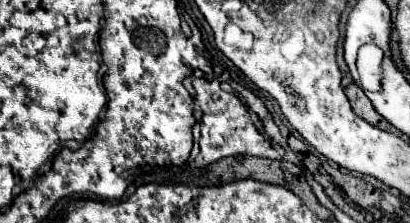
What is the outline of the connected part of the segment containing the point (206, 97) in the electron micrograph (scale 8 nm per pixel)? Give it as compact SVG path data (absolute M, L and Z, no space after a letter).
M196 78L192 82L195 90L195 100L199 100L201 105L201 111L203 111L203 121L201 121L201 139L199 139L199 147L201 151L195 158L194 162L197 167L205 167L213 161L219 161L223 157L229 157L229 155L257 155L257 157L269 157L273 159L273 147L271 147L271 141L263 137L263 133L259 133L259 129L255 127L253 119L251 119L251 113L249 109L253 109L263 127L265 127L265 133L277 143L281 145L283 149L287 149L287 141L279 135L279 129L277 125L273 123L273 117L271 113L267 111L267 107L263 105L263 101L259 97L255 97L255 94L245 88L240 87L239 83L235 82L232 87L234 91L239 92L245 97L245 103L239 101L239 97L235 93L227 93L221 89L219 81L207 81L203 83L202 78Z

